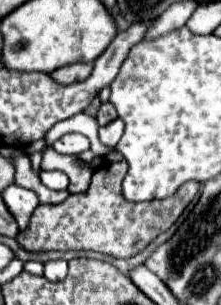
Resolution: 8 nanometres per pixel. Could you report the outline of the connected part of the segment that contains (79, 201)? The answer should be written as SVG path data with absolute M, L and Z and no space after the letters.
M116 161L116 163L104 163L100 165L100 169L94 171L92 175L92 183L90 189L84 195L70 195L64 203L60 205L38 205L30 217L30 223L24 231L20 231L16 235L16 241L20 247L24 247L26 251L98 251L104 255L112 255L112 257L134 257L138 255L144 247L148 247L162 231L168 231L178 217L184 213L184 209L192 203L192 199L198 193L198 183L190 181L186 185L182 185L182 189L178 189L178 193L174 193L174 197L166 197L162 201L144 201L144 203L132 203L126 201L122 195L122 179L128 171L126 161Z

